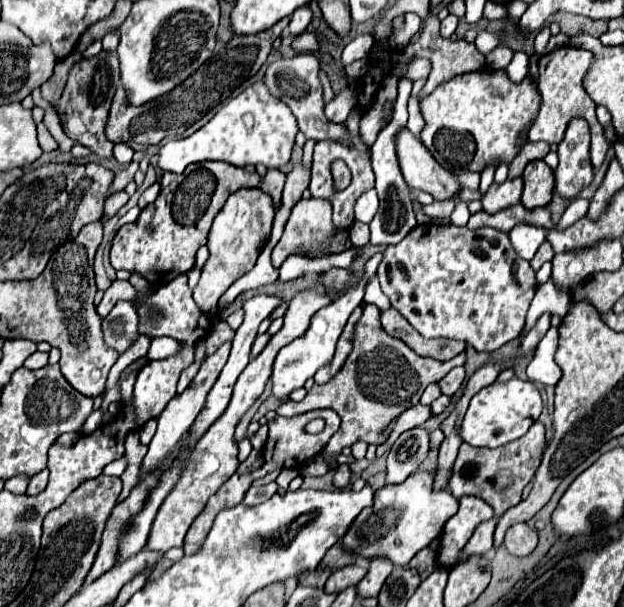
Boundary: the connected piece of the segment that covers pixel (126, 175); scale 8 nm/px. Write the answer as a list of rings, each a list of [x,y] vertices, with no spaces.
[[[132,162],[132,164],[128,164],[124,170],[120,170],[120,172],[116,172],[116,176],[114,176],[114,182],[112,182],[112,186],[110,186],[110,192],[106,194],[106,198],[108,196],[112,196],[114,192],[120,192],[120,190],[124,190],[126,188],[126,184],[134,178],[134,172],[138,170],[138,162]]]

